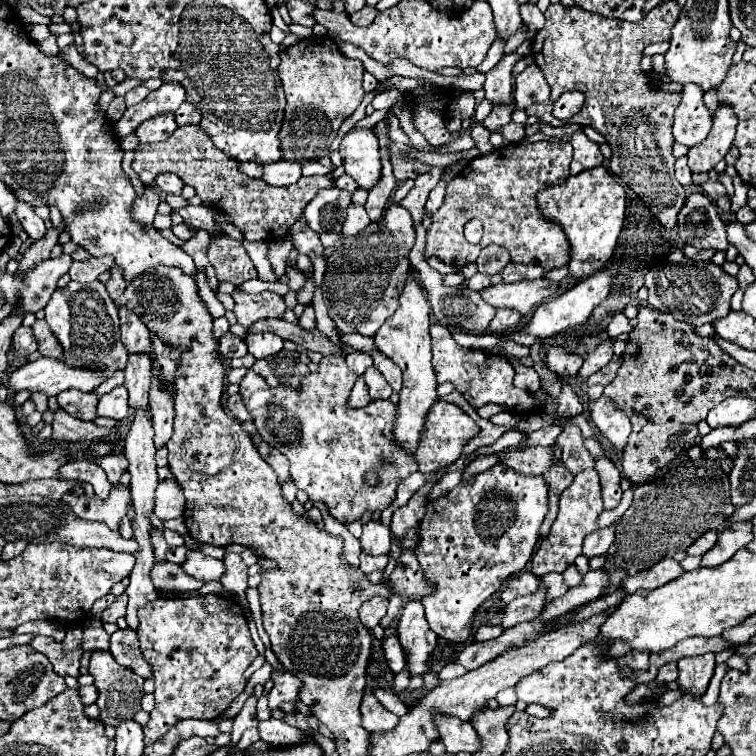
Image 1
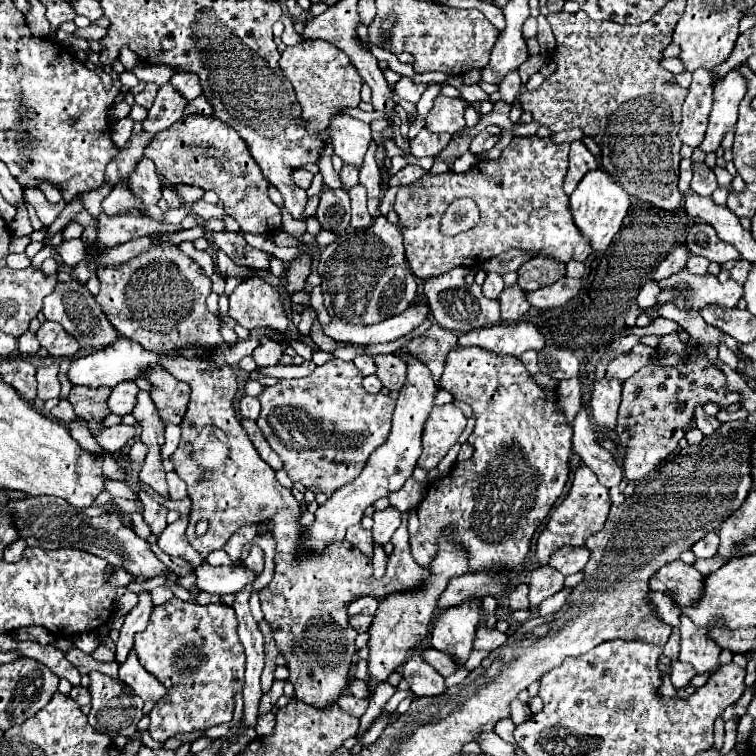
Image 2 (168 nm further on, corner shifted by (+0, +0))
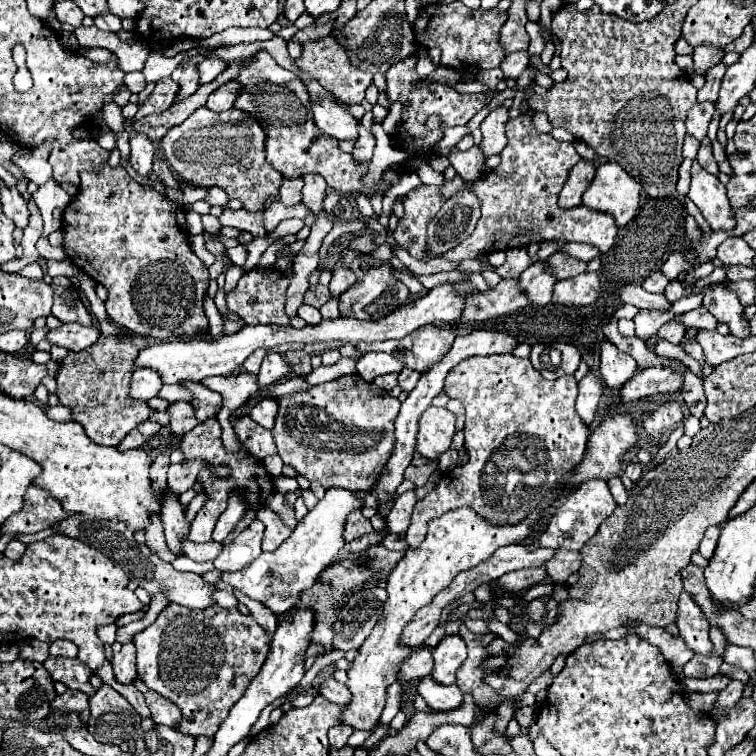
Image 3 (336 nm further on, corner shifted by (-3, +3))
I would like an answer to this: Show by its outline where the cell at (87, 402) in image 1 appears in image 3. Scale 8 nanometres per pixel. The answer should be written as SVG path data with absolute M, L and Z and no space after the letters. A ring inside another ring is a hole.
M81 271L78 275L79 290L86 296L90 308L100 323L100 343L94 347L80 351L80 353L68 353L68 357L60 363L58 371L58 399L62 405L72 409L72 419L82 423L86 435L98 443L98 445L118 445L122 437L128 435L130 429L134 429L138 423L146 421L152 409L138 399L128 397L130 389L130 375L134 371L132 361L134 355L138 355L138 349L130 341L116 341L114 335L120 331L116 325L108 323L104 302L97 296L95 281Z

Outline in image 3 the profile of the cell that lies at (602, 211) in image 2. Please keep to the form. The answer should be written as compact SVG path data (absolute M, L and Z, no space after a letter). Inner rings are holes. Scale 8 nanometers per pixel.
M604 163L596 169L596 177L582 195L582 203L594 211L610 213L618 227L628 223L640 207L640 189L618 163Z

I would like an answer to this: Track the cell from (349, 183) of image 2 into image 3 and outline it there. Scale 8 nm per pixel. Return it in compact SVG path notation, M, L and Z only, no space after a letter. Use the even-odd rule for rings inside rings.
M360 125L360 137L358 137L358 141L356 141L356 145L354 145L354 151L352 151L354 161L360 163L360 165L364 165L366 161L370 161L372 151L374 151L374 143L376 143L376 141L374 141L372 133L368 133L368 131Z

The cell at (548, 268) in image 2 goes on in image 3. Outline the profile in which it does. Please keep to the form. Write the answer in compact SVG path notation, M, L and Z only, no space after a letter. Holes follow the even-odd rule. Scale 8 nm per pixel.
M554 253L546 259L546 267L548 271L560 281L560 279L568 279L568 277L576 277L580 273L586 271L586 263L578 261L574 257L568 257L564 253Z

